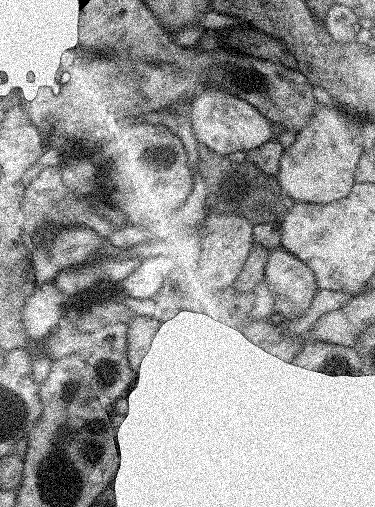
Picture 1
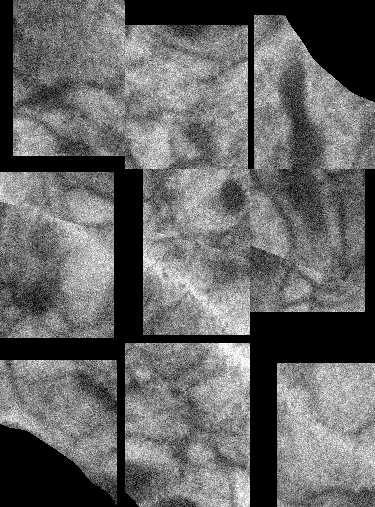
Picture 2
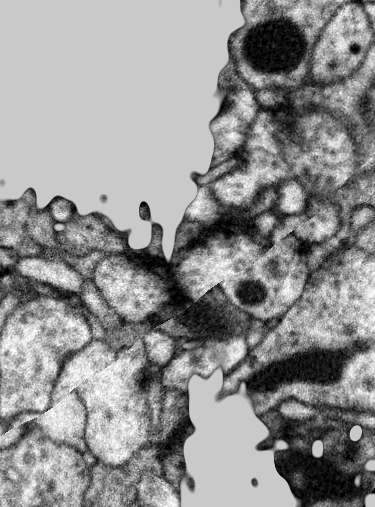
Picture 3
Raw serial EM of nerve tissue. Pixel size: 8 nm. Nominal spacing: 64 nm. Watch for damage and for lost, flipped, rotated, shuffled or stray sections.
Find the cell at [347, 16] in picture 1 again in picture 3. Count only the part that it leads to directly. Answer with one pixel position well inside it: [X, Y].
[156, 495]

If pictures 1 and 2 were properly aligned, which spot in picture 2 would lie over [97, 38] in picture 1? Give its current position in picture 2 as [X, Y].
[311, 111]

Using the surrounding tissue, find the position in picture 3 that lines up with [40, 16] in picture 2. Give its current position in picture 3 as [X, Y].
[365, 105]

